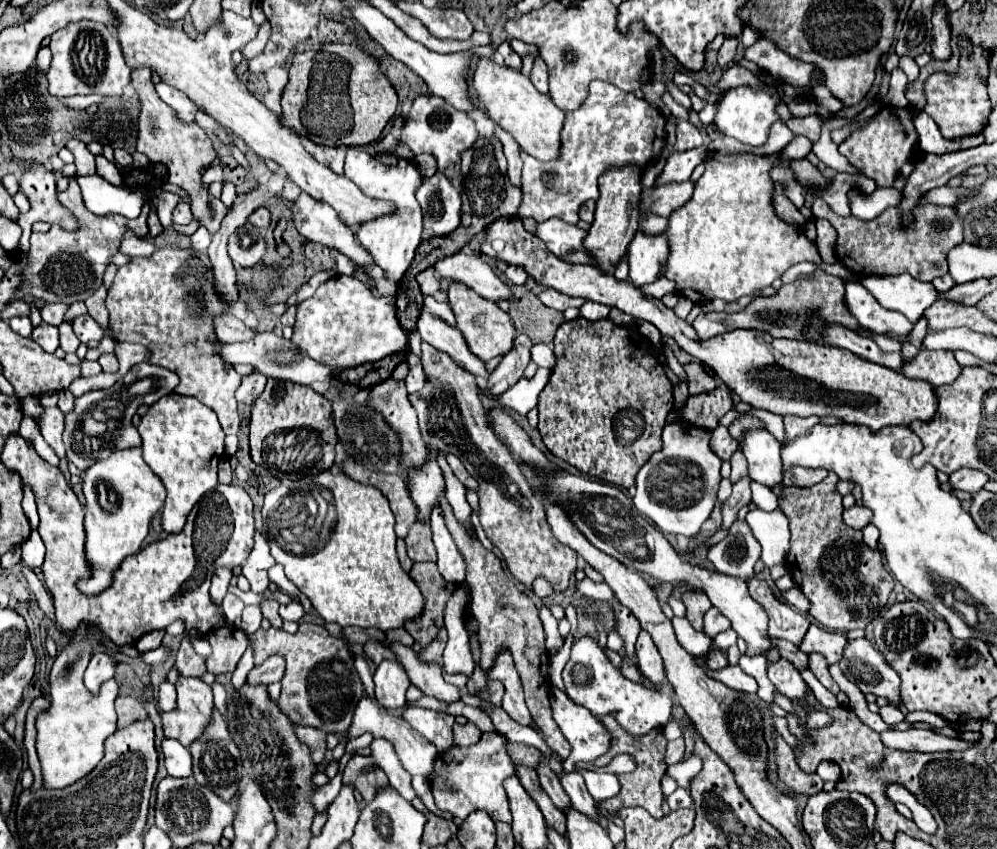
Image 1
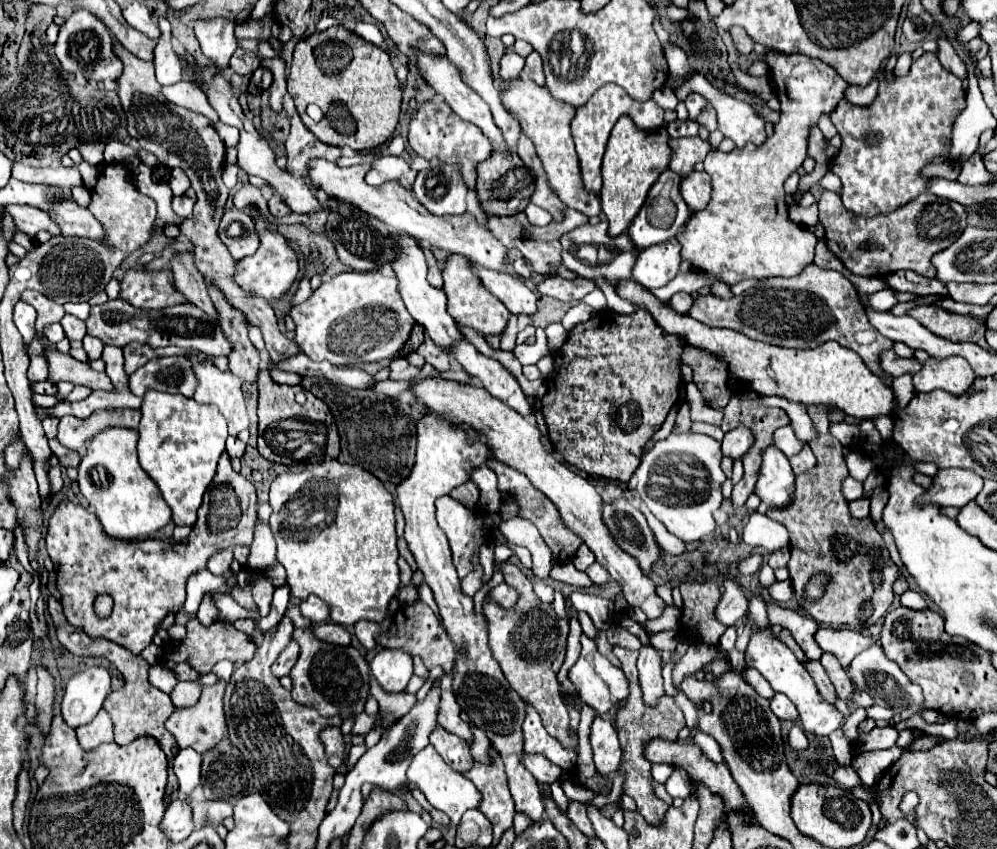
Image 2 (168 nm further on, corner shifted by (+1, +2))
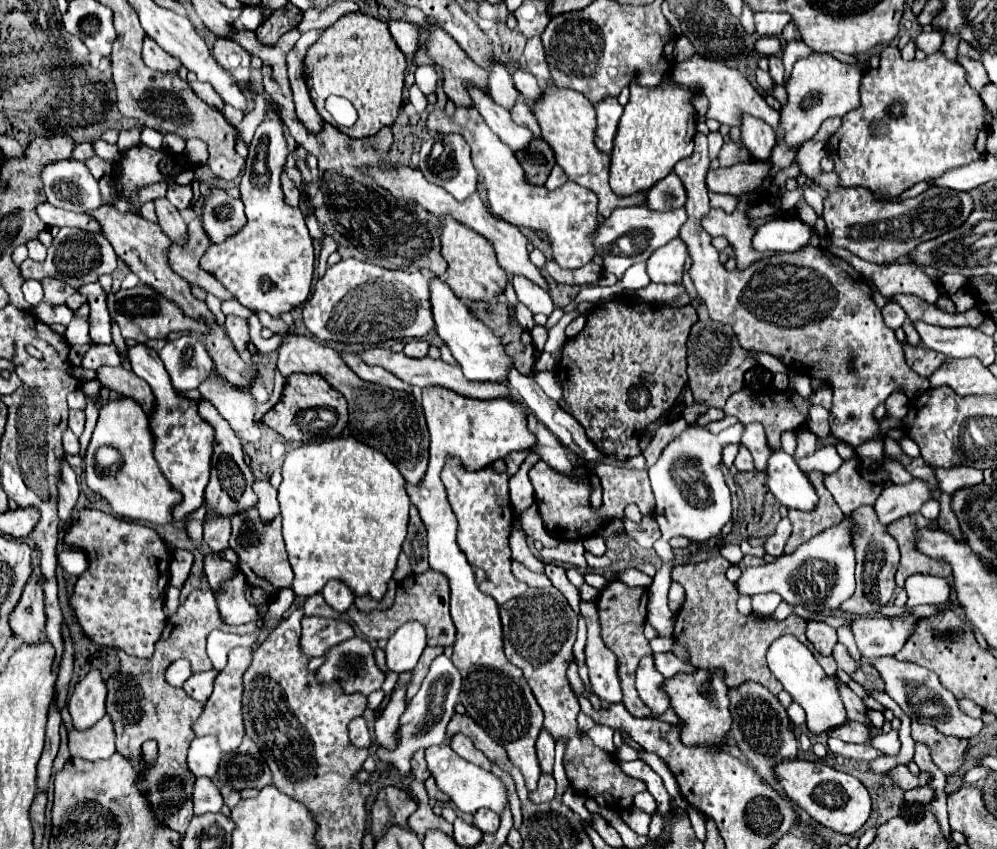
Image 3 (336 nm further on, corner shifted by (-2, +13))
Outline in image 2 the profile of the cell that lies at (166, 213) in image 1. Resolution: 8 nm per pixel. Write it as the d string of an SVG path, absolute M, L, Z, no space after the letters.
M176 167L176 169L172 171L170 187L172 187L174 195L184 195L184 191L188 191L188 189L190 189L190 179L188 179L188 175L186 175L180 167Z

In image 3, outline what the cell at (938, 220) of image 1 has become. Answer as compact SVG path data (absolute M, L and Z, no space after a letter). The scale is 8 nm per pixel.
M933 186L915 198L907 198L907 200L899 200L899 202L875 200L871 196L871 192L867 192L867 188L837 188L825 200L823 220L827 224L827 236L835 246L841 246L841 248L853 252L855 256L859 256L861 260L867 260L867 262L889 264L901 256L915 252L915 248L921 242L937 238L949 230L959 228L969 218L971 210L973 210L973 200L967 192L957 192L957 190L943 188L943 186Z

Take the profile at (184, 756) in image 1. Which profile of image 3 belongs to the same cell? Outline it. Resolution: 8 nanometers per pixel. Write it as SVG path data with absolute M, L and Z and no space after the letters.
M213 736L193 738L187 750L187 766L195 774L195 778L199 776L211 778L217 772L219 756L221 756L221 748Z

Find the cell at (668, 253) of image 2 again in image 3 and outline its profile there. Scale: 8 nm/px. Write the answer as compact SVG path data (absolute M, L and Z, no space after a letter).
M675 238L669 244L653 250L653 254L647 260L647 274L653 282L663 284L681 282L685 258L687 258L687 246L683 244L683 240Z

